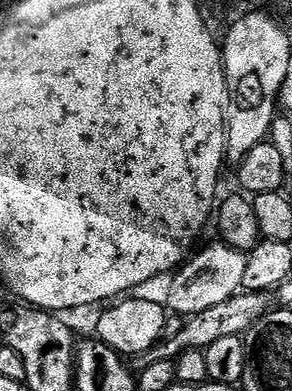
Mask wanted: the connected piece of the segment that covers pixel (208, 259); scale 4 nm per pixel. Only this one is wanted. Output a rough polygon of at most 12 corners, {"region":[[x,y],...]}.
{"region":[[222,243],[170,278],[166,304],[184,319],[243,289],[247,254]]}

